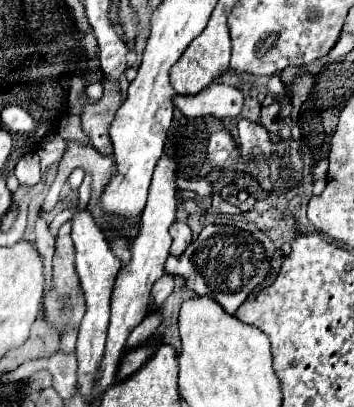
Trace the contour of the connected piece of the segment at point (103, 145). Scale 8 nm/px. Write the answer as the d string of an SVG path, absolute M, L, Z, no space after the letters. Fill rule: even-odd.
M103 81L105 93L101 101L85 105L81 111L81 127L89 139L89 145L95 147L101 155L111 155L111 139L109 125L113 121L115 111L121 105L121 93L117 81Z

